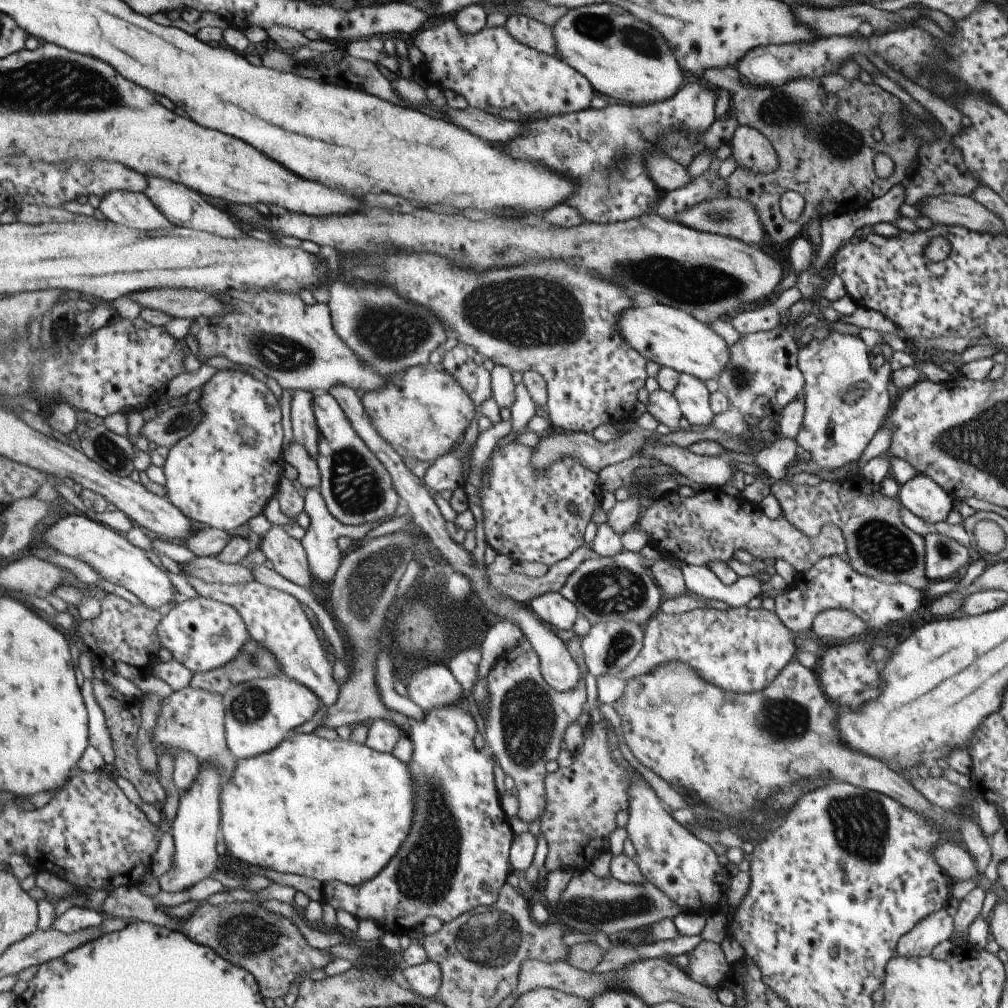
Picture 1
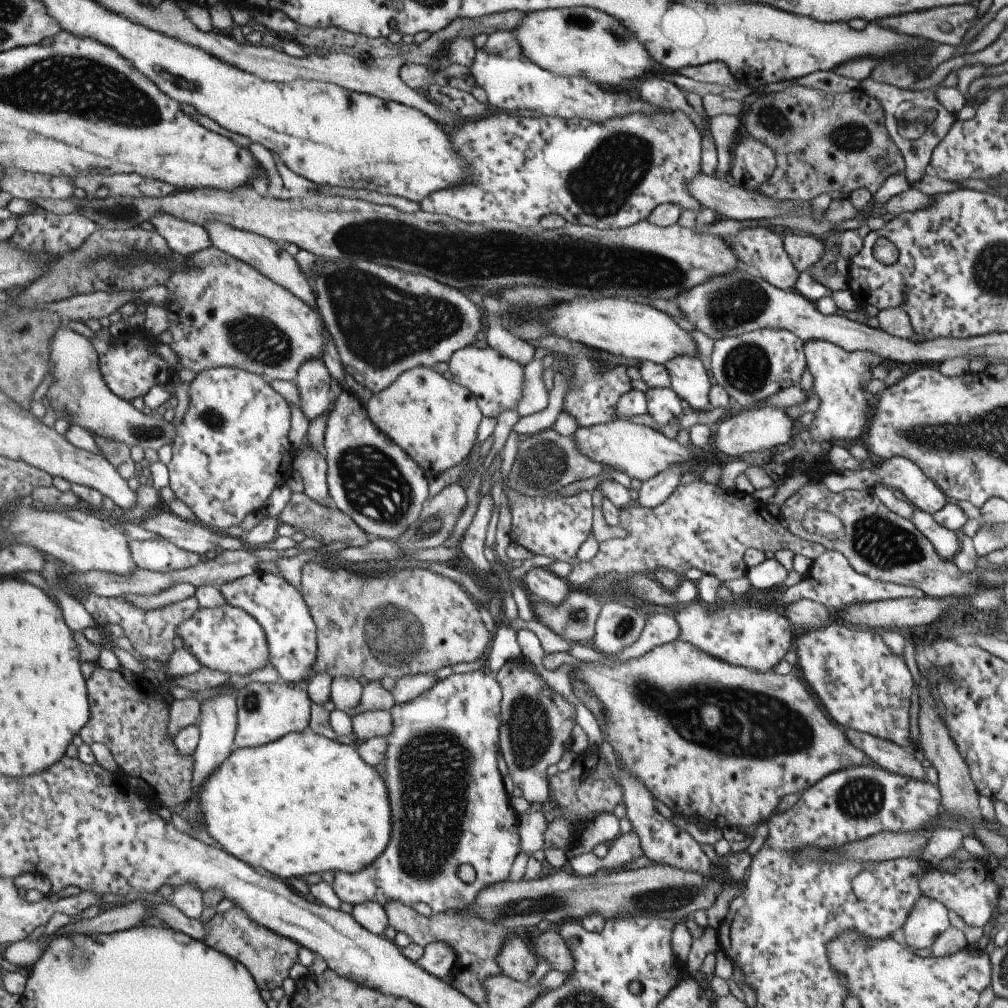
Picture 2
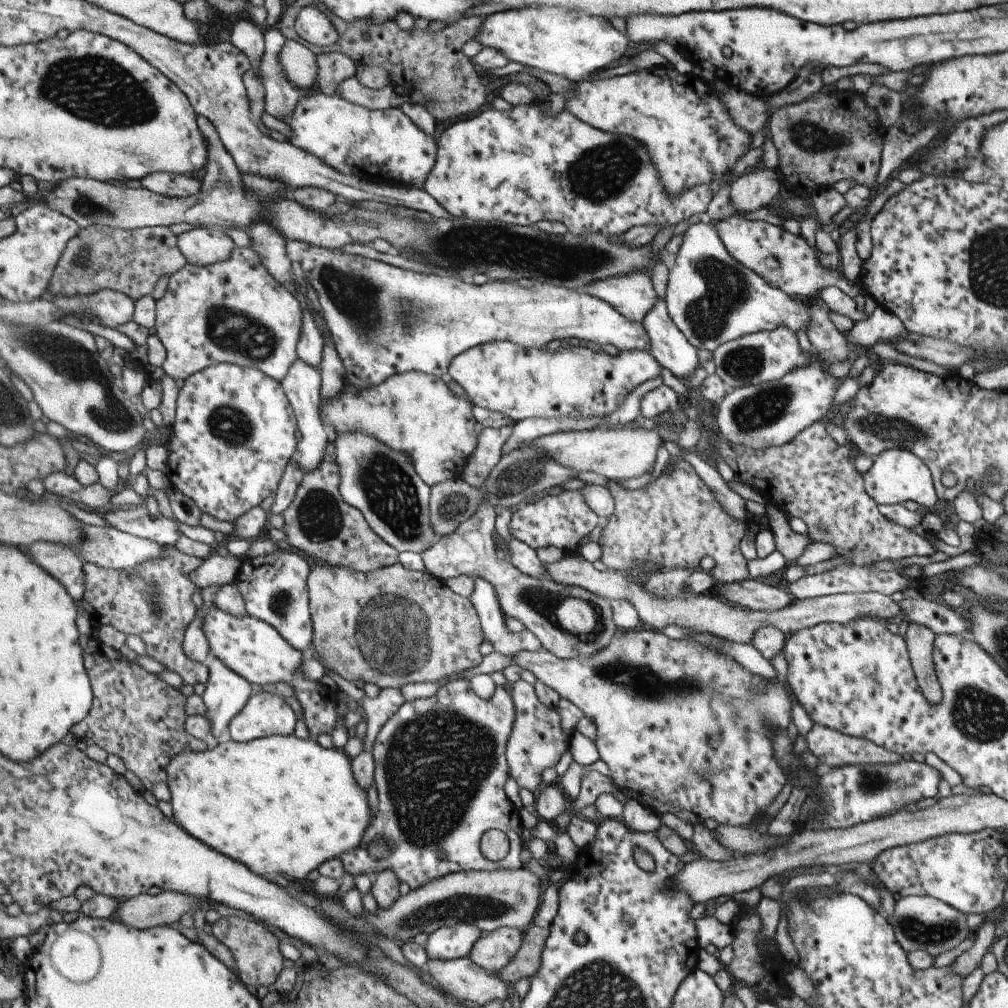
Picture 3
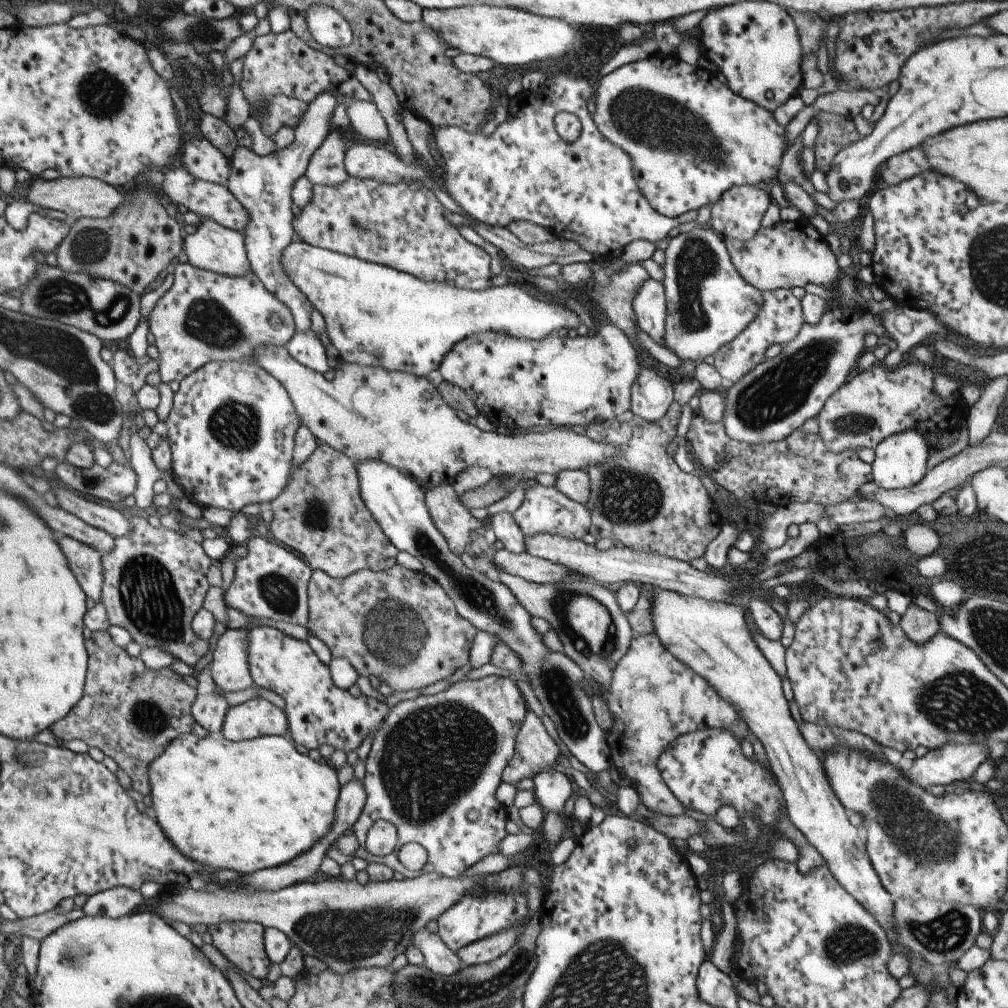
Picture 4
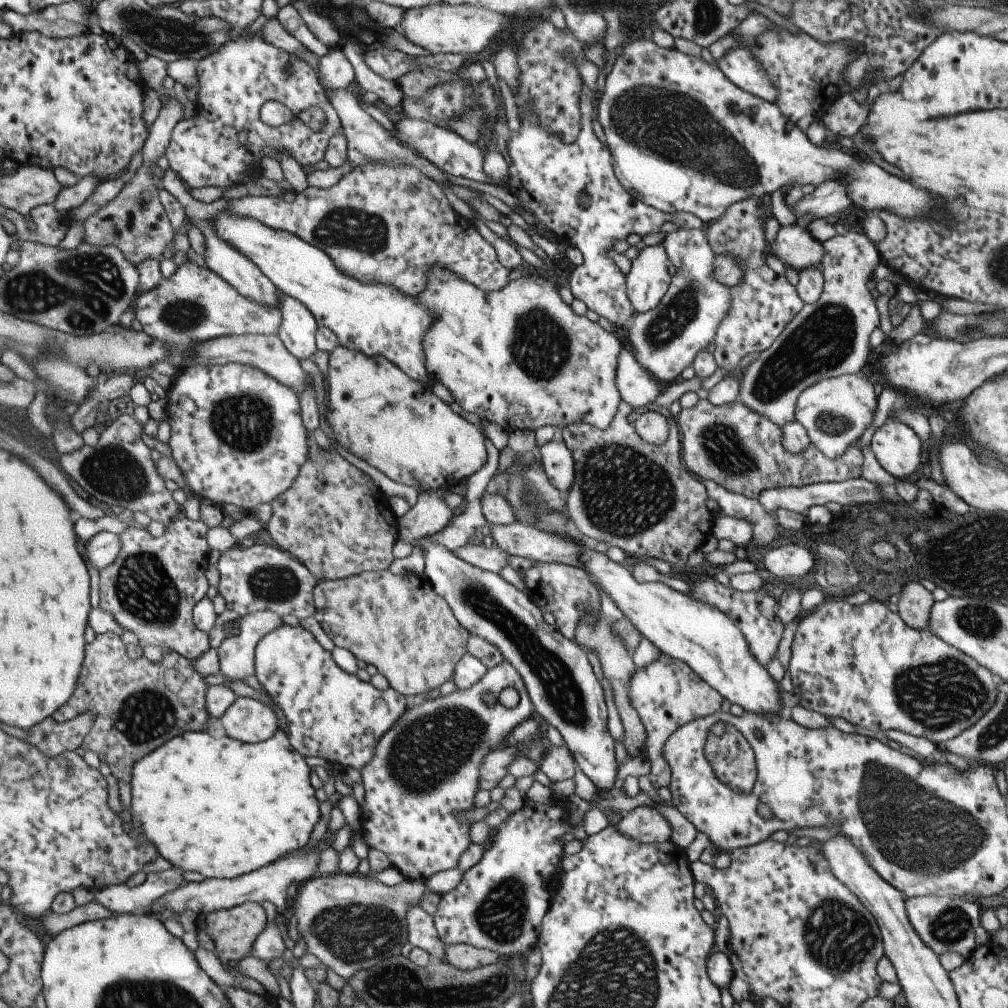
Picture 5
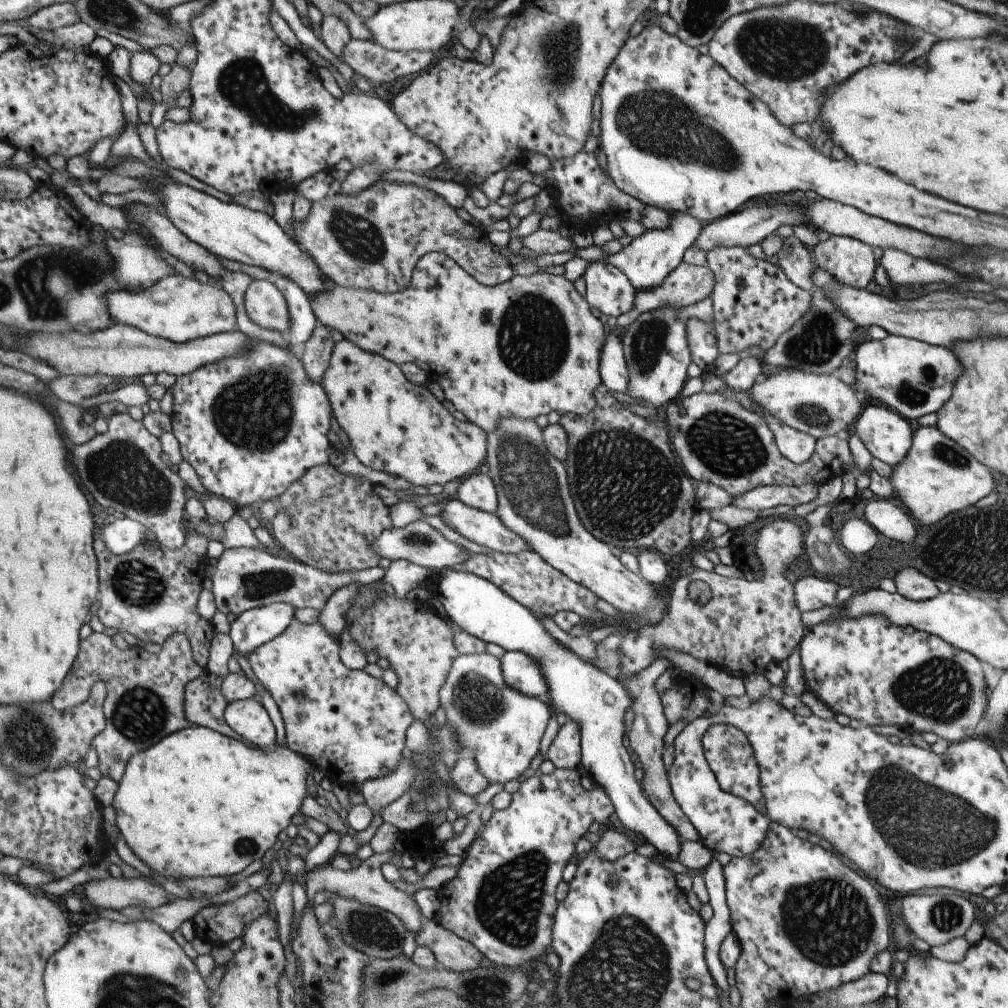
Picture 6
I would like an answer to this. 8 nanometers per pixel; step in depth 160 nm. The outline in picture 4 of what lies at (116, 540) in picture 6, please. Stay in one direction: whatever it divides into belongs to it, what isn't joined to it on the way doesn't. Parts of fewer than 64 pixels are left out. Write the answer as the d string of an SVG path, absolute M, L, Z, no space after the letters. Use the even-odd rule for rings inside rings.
M67 536L55 540L67 560L71 573L85 596L98 601L101 589L101 556L87 544L81 544Z

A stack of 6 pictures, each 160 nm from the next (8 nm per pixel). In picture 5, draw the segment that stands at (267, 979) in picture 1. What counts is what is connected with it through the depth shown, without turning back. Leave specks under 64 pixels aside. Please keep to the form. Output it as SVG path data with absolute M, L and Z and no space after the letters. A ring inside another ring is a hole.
M245 902L231 909L212 911L206 919L205 933L211 938L213 952L221 964L233 966L244 957L249 957L255 938L263 931L266 924L265 910L259 903Z

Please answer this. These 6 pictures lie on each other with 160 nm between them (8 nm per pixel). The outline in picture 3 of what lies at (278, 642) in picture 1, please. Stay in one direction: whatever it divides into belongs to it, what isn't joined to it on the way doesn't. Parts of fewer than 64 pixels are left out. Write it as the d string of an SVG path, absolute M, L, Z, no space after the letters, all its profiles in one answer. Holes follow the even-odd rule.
M279 549L243 560L233 582L243 600L246 614L271 626L287 646L304 655L309 653L313 636L306 588L307 572L308 565L303 558Z

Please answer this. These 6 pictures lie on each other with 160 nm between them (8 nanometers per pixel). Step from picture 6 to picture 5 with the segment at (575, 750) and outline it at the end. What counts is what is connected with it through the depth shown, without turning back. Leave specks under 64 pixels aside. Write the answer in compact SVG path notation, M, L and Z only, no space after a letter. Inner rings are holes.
M547 745L543 758L537 763L537 768L549 778L551 782L573 778L575 762L570 753L563 746Z

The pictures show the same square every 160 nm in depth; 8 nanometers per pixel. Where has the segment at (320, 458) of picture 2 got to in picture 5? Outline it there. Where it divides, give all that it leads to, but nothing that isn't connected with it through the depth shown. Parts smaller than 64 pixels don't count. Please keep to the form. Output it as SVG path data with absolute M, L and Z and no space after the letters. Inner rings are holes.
M283 295L281 304L281 324L276 336L283 347L297 360L311 359L316 352L316 323L307 308L289 296Z

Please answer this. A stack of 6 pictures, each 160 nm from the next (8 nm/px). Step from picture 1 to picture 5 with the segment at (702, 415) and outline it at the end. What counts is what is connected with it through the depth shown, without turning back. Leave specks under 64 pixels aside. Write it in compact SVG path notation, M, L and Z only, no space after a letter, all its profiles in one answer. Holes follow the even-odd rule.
M647 246L631 260L625 276L625 294L634 314L658 307L669 285L667 256L662 246Z

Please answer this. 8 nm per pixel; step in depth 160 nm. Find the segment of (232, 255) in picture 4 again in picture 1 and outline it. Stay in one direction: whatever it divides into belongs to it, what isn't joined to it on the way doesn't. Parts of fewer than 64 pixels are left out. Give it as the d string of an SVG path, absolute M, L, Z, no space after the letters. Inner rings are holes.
M111 191L100 199L98 209L111 223L129 229L162 231L173 226L143 193Z

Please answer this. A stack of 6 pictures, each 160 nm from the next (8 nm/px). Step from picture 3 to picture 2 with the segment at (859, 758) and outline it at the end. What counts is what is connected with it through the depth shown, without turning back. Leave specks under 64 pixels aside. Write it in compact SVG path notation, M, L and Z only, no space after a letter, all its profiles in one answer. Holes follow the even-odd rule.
M847 730L847 742L853 744L853 748L859 748L873 765L887 772L927 781L924 768L913 757L911 750L904 746L900 747L891 741L879 740L867 734L861 736L859 732L851 732L851 730Z

